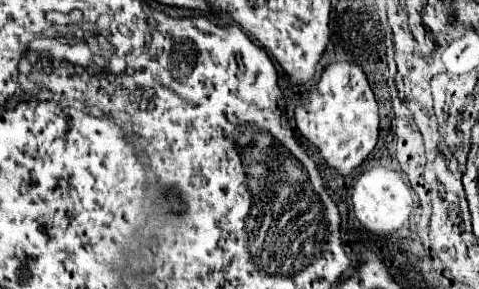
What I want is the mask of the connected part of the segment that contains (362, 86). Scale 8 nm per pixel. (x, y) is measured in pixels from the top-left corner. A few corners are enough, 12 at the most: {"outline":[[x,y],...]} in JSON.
{"outline":[[354,63],[326,65],[294,117],[340,175],[378,141],[378,103]]}

